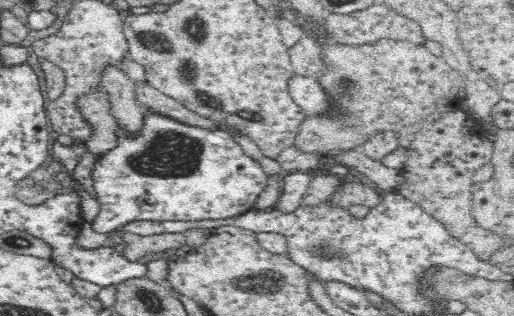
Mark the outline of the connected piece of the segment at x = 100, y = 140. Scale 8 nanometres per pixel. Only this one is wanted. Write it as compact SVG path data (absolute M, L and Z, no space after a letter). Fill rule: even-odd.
M100 86L95 92L84 94L75 101L75 108L81 112L83 120L91 124L91 137L85 144L96 159L117 145L115 129L118 123L110 109L110 101L109 94Z

